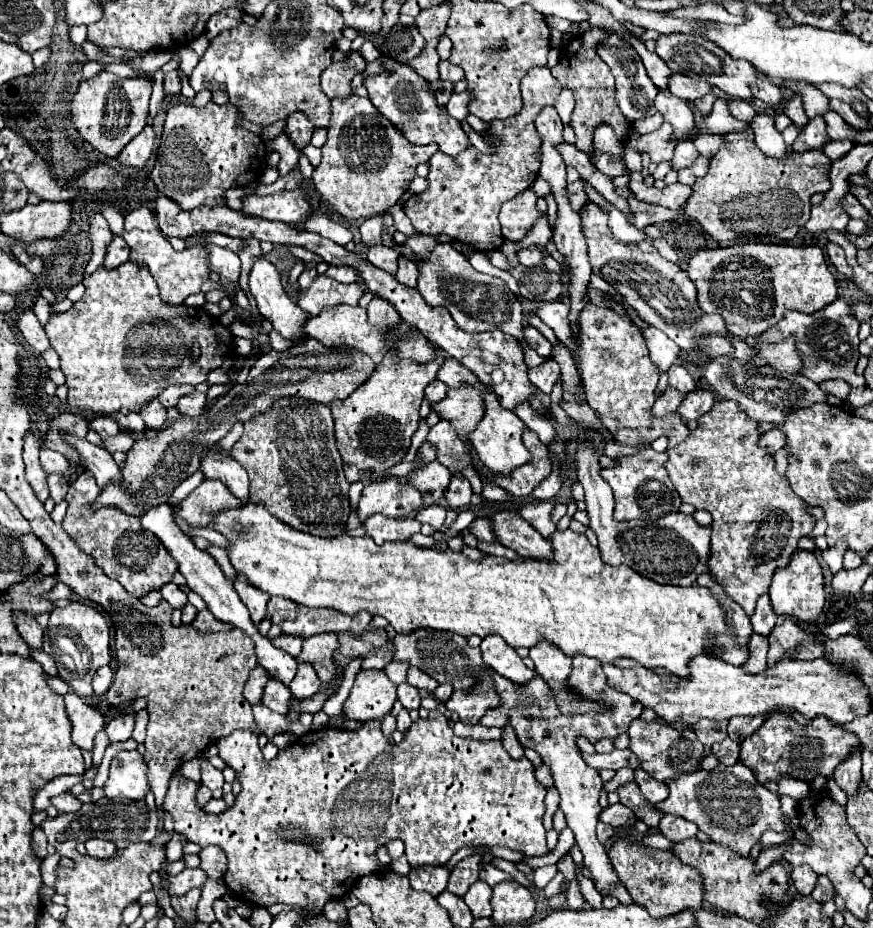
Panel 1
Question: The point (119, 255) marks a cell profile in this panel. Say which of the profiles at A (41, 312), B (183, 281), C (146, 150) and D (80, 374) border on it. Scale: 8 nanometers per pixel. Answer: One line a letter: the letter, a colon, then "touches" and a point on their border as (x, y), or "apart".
A: apart
B: touches (127, 245)
C: apart
D: touches (115, 267)

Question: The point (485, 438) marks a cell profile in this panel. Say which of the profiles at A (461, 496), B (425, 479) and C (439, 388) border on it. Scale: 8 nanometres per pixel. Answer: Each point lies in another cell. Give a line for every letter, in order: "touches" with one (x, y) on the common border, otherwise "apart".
A: apart
B: apart
C: apart

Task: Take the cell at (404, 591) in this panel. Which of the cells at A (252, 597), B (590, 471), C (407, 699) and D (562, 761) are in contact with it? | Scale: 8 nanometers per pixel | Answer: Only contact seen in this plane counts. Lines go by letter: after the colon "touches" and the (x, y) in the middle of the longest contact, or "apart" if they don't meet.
A: touches (254, 586)
B: touches (612, 564)
C: apart
D: touches (587, 656)

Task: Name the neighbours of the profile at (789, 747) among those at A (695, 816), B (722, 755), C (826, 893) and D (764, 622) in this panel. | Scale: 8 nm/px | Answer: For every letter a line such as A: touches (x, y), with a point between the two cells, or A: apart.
A: touches (752, 771)
B: touches (738, 752)
C: apart
D: apart

